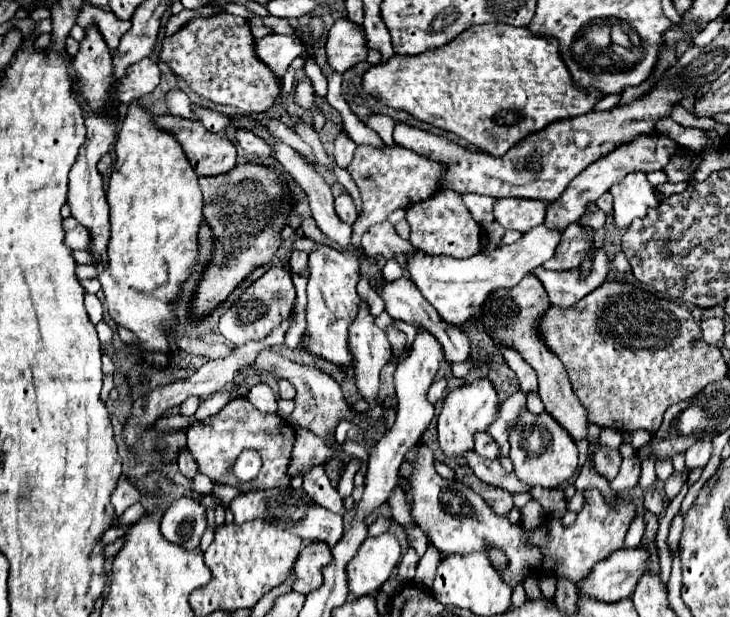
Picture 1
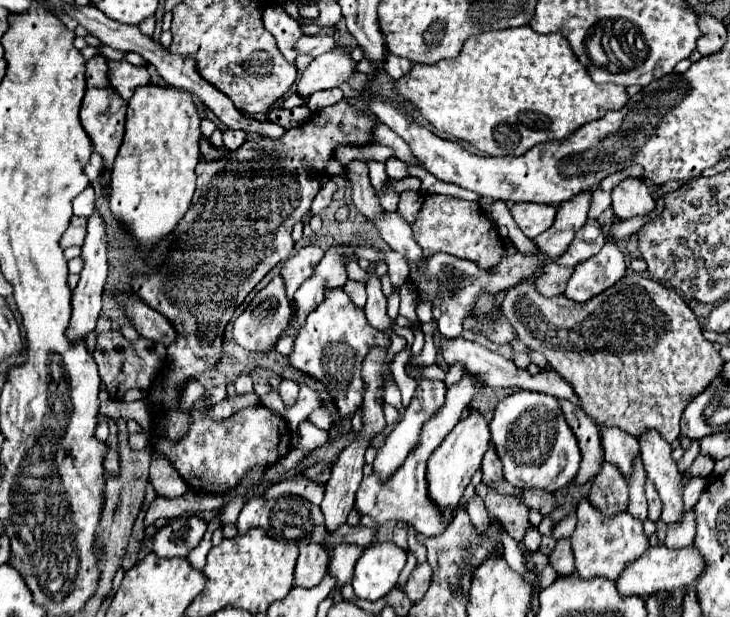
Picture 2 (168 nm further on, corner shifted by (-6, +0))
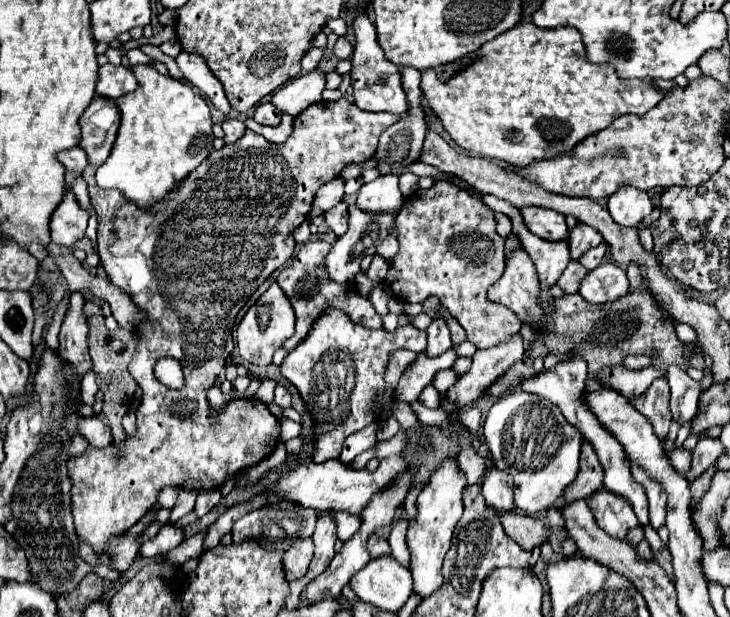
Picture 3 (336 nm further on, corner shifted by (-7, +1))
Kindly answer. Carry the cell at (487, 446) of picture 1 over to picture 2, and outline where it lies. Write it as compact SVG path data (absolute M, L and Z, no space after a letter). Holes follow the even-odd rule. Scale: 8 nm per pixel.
M489 447L485 457L483 457L483 483L489 483L489 481L499 481L503 477L503 465L501 465L501 459L497 455L497 449L495 447Z

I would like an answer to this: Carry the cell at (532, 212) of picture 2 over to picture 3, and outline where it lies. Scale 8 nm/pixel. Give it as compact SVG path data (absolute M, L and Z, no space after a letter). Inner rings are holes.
M530 206L530 208L522 208L522 216L524 216L528 230L534 232L536 236L550 240L550 242L568 240L568 226L560 212Z

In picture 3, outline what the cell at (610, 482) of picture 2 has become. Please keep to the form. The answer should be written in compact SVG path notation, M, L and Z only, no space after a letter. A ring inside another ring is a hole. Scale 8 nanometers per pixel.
M604 488L598 490L588 500L588 506L594 514L596 524L612 538L624 540L628 536L628 530L638 526L638 518L634 518L634 510L630 510L630 502L618 498L616 494L608 494Z

